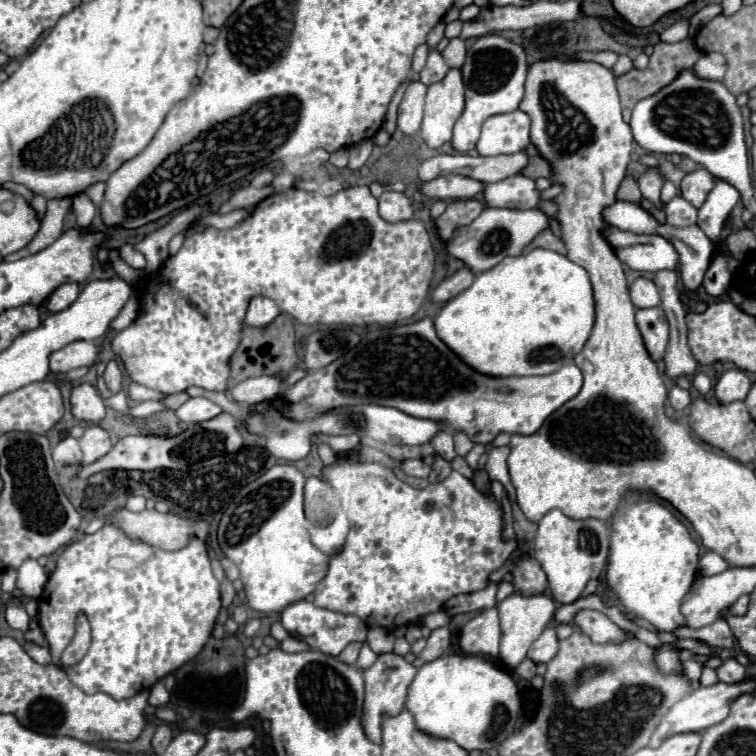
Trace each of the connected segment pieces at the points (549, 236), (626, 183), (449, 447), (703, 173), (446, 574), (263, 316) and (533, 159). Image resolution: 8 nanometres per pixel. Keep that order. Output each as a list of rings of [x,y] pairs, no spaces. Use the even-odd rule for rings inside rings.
[[[549,228],[543,230],[543,232],[539,232],[535,236],[535,240],[527,246],[527,250],[533,250],[533,248],[549,248],[549,250],[555,250],[559,254],[565,254],[567,252],[565,246],[563,246],[563,242],[561,242],[561,238],[557,238]]]
[[[625,176],[625,180],[621,182],[619,186],[619,192],[617,192],[617,200],[625,200],[625,202],[635,202],[639,204],[643,200],[643,194],[637,186],[637,182],[631,178],[631,176]]]
[[[439,430],[433,438],[431,438],[431,446],[433,450],[443,456],[445,460],[453,460],[457,454],[455,454],[455,448],[453,448],[453,436],[449,430]]]
[[[701,168],[691,174],[685,174],[685,178],[681,182],[681,192],[683,192],[685,200],[689,200],[695,208],[699,208],[705,202],[707,194],[711,192],[713,186],[715,186],[713,176],[705,168]]]
[[[341,458],[339,464],[327,466],[323,476],[337,490],[351,530],[343,552],[331,556],[329,570],[313,592],[313,604],[319,604],[319,608],[353,614],[367,626],[389,630],[419,624],[423,616],[439,612],[451,596],[487,588],[489,574],[499,570],[517,550],[517,538],[503,540],[505,520],[495,496],[479,492],[469,478],[455,470],[445,480],[429,484],[423,490],[415,490],[401,482],[381,464],[361,464],[355,458]]]
[[[255,296],[251,298],[247,316],[245,316],[245,324],[253,326],[253,328],[267,328],[277,316],[281,314],[279,306],[263,296]]]
[[[529,144],[523,152],[527,154],[529,162],[527,162],[527,166],[523,168],[523,172],[521,172],[521,174],[529,176],[529,178],[533,178],[533,180],[535,180],[535,178],[539,178],[539,176],[549,176],[549,174],[551,174],[551,166],[549,166],[549,162],[547,162],[547,160],[543,160],[543,158],[539,156],[539,152],[535,150],[535,146],[533,146],[533,144]]]

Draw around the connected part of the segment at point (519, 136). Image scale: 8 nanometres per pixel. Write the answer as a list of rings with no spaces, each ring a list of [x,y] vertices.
[[[521,110],[497,114],[485,120],[477,152],[481,156],[515,154],[529,144],[529,116]]]

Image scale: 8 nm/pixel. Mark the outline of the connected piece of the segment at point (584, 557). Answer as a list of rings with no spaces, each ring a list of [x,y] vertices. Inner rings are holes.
[[[551,510],[539,520],[539,530],[535,536],[535,560],[547,574],[547,582],[555,602],[559,604],[575,602],[581,596],[587,582],[601,576],[607,564],[607,554],[609,532],[603,520],[595,518],[573,520],[559,510]]]

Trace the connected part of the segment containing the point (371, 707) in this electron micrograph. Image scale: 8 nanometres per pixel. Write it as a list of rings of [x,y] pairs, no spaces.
[[[393,652],[381,654],[377,658],[377,662],[363,672],[363,676],[365,676],[365,702],[363,702],[361,724],[363,724],[365,736],[371,742],[381,744],[381,720],[383,720],[383,716],[397,716],[405,708],[407,690],[415,678],[415,672],[417,672],[415,666],[411,666],[399,654],[393,654]]]

